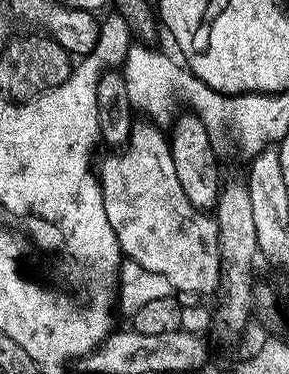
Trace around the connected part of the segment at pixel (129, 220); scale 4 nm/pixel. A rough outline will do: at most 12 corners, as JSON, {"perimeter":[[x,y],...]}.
{"perimeter":[[163,131],[96,173],[127,259],[179,295],[219,289],[217,224]]}

